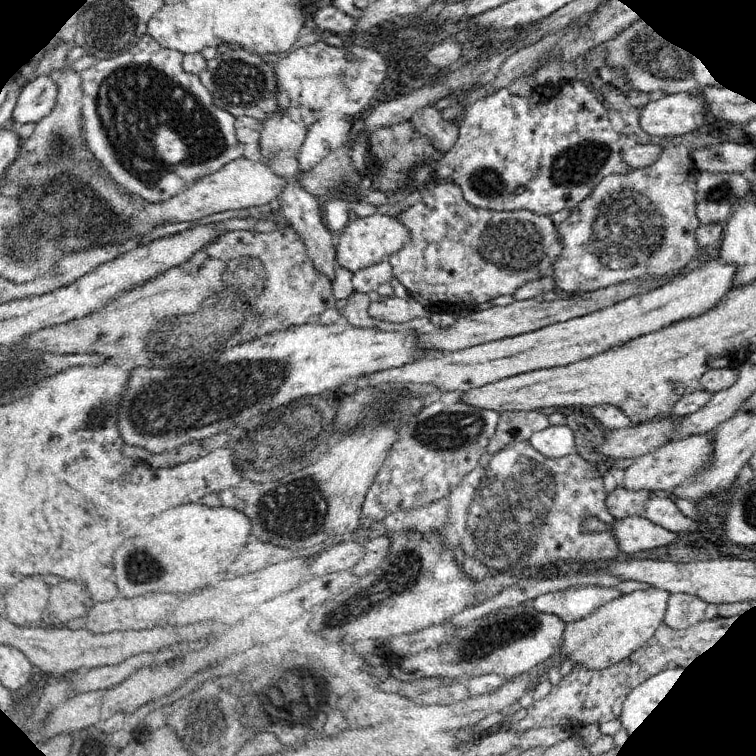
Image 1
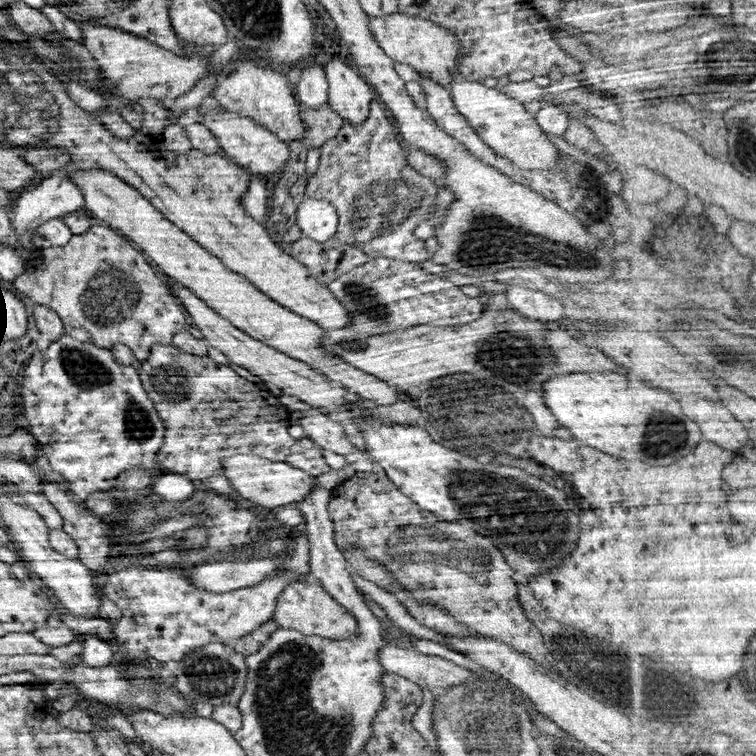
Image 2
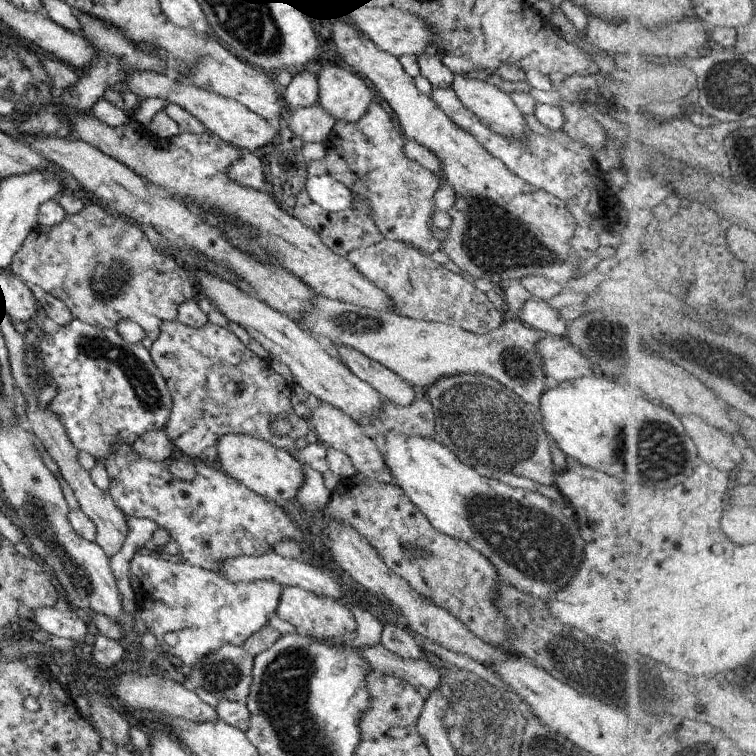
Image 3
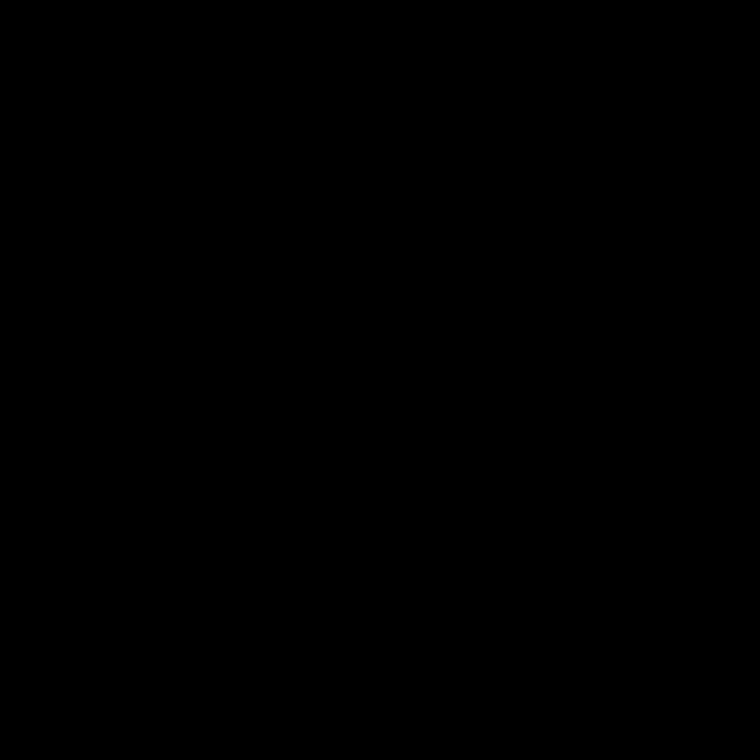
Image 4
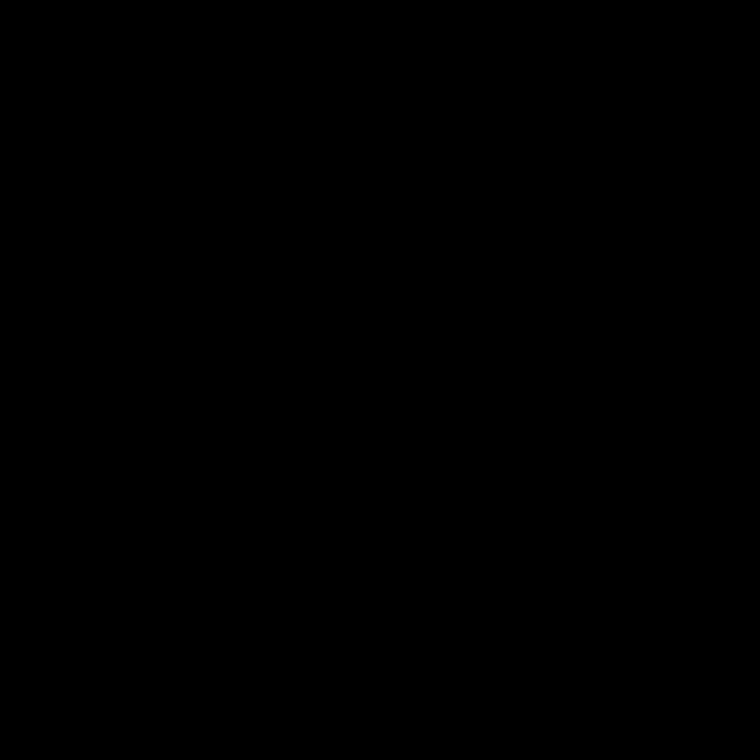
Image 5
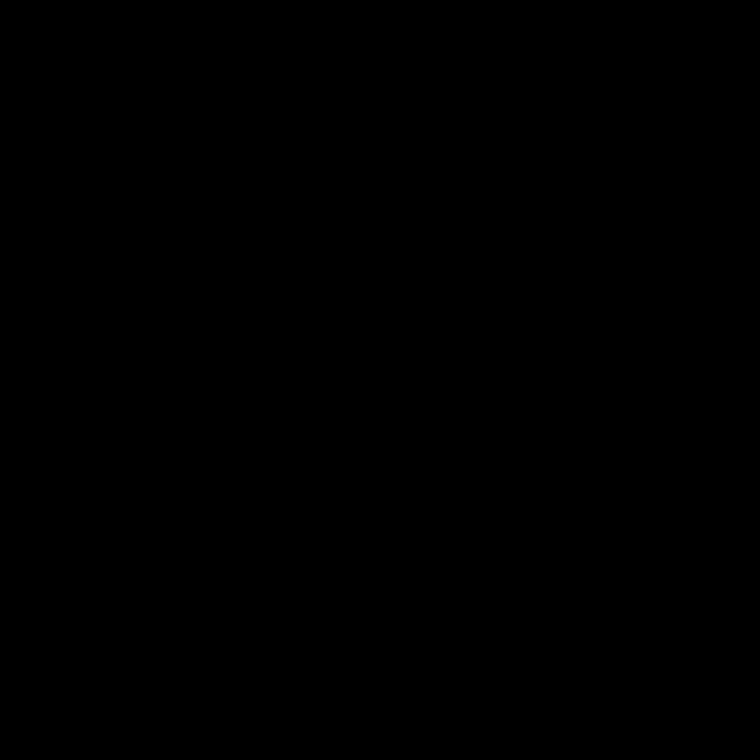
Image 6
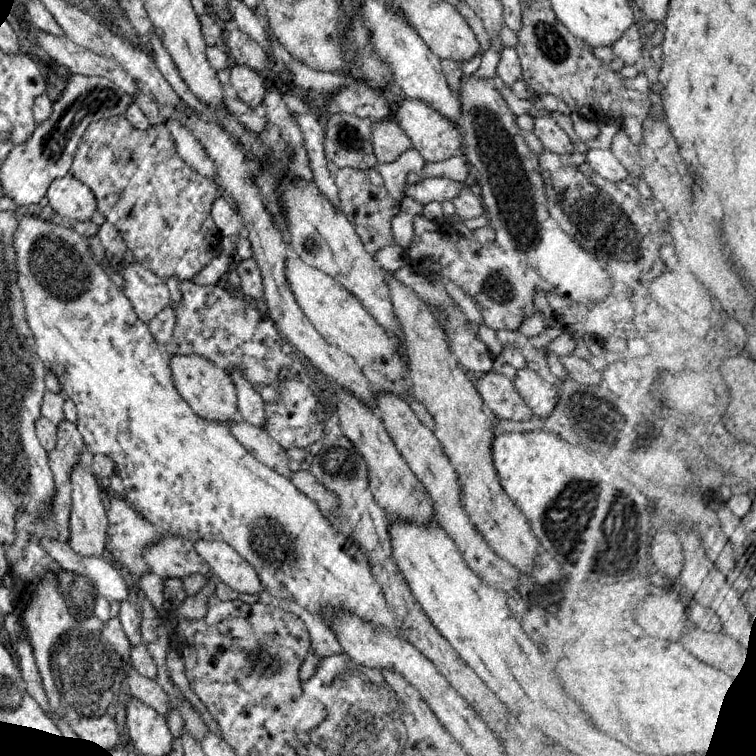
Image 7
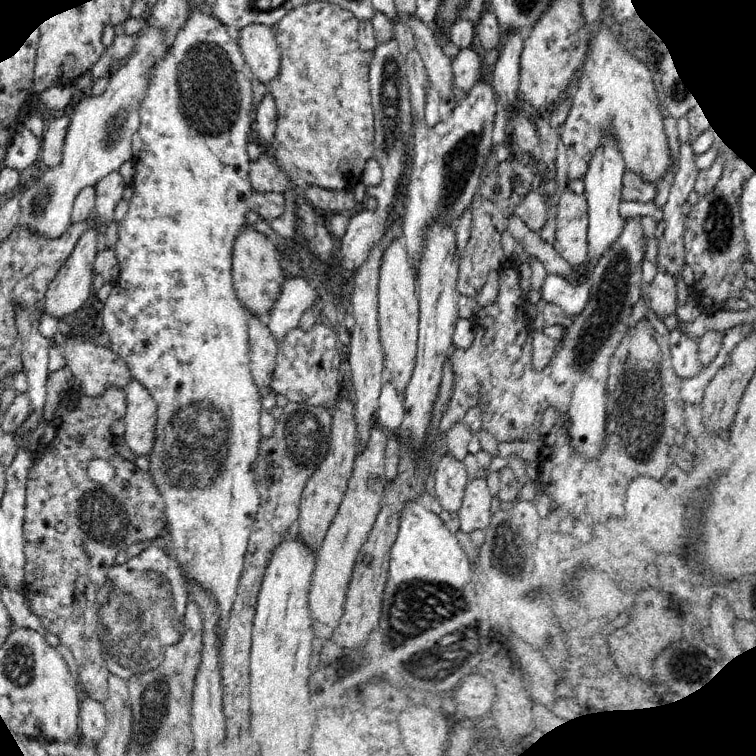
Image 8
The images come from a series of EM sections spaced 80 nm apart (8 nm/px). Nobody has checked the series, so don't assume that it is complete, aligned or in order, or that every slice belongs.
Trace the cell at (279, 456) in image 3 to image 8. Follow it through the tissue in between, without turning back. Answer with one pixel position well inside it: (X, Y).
(258, 278)

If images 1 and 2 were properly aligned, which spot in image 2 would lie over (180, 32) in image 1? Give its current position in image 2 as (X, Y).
(215, 746)

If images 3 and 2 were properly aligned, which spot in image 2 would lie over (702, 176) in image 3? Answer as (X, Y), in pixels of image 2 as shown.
(705, 164)

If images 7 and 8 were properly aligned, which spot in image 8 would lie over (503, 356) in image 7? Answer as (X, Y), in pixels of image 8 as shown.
(479, 458)

